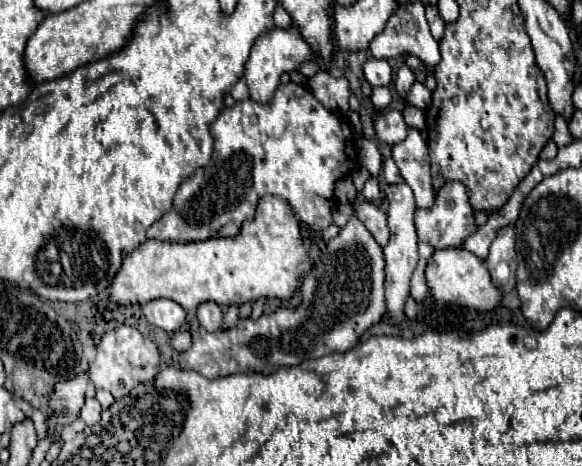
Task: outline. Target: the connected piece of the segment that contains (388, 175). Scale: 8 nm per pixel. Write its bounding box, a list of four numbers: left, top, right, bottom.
[383,157,403,185]

